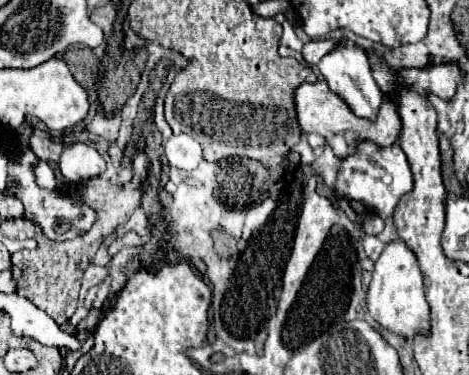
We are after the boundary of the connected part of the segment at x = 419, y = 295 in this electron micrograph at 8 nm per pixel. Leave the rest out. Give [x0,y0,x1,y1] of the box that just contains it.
[367,240,429,342]

